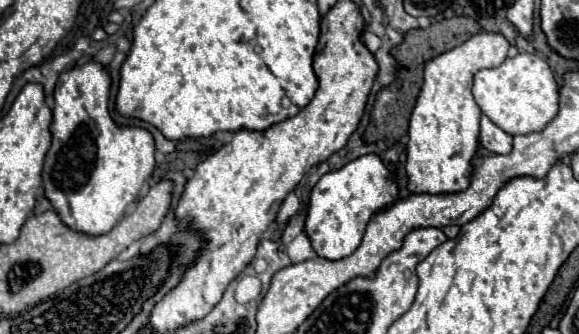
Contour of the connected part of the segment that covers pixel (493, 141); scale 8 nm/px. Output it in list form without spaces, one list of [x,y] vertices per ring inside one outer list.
[[[482,116],[480,122],[480,144],[492,154],[510,154],[512,152],[512,136],[498,128],[492,120]]]

